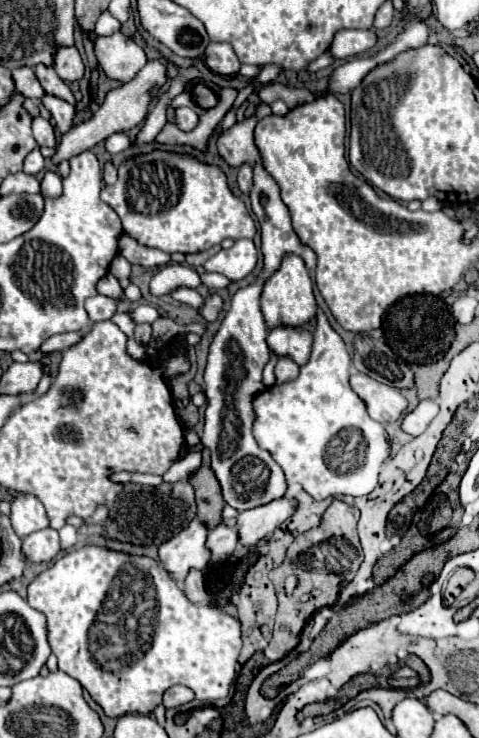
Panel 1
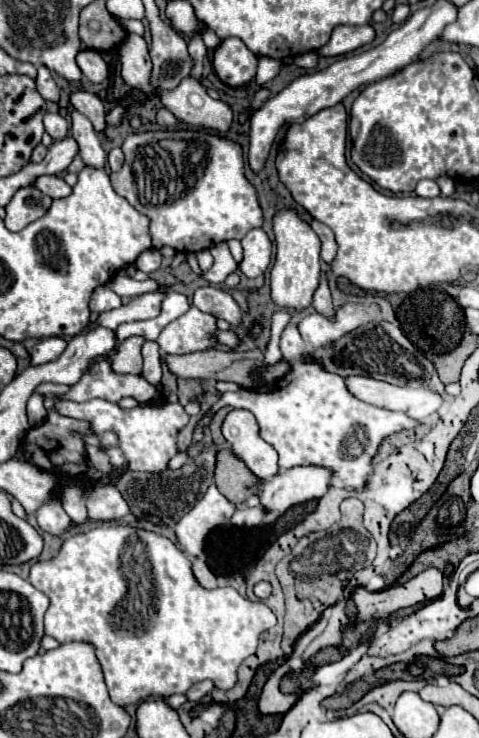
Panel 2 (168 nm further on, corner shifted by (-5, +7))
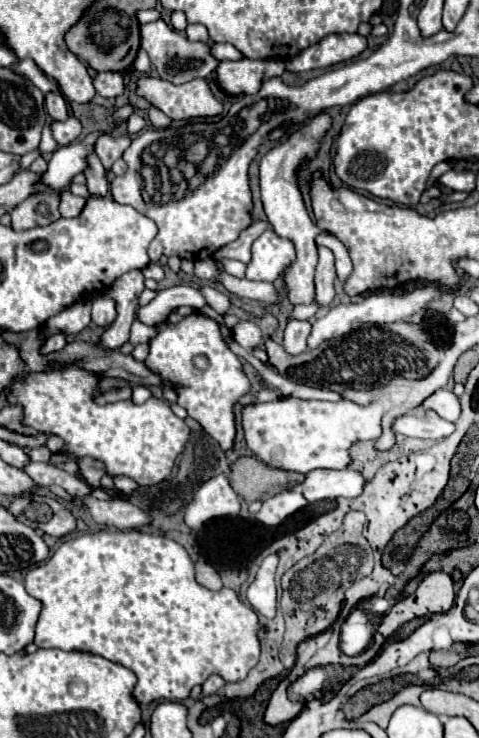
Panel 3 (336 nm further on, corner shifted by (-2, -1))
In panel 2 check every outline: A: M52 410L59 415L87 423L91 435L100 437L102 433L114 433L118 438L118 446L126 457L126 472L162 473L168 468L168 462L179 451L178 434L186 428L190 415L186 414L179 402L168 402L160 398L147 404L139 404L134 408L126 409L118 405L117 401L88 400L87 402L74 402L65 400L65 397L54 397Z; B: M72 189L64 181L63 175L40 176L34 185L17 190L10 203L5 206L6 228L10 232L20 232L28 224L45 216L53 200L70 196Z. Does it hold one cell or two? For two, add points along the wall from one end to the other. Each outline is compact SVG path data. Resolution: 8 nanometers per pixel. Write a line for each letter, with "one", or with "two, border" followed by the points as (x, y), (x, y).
A: one
B: two, border (32, 185), (43, 193), (53, 199)

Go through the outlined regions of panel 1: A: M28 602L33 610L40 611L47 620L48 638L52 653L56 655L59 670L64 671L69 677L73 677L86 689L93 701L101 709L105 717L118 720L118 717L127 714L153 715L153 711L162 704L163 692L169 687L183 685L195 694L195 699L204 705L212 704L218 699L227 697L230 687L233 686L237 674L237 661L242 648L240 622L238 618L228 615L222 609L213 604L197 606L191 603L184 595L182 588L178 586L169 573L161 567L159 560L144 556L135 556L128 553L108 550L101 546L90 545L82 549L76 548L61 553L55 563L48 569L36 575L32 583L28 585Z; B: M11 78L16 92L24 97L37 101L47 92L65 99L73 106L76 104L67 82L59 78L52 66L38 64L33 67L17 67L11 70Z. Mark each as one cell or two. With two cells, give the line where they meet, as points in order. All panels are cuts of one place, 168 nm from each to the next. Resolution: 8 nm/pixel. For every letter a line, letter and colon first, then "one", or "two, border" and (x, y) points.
A: one
B: two, border (33, 67), (32, 71), (37, 81), (46, 91)

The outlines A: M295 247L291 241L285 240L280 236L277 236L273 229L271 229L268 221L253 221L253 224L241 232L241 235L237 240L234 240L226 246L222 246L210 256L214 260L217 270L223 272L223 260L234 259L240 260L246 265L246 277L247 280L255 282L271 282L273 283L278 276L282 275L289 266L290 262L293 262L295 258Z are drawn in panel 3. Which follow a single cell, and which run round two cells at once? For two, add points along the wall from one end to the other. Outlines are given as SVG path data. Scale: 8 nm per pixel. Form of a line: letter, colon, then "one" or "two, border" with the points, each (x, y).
A: two, border (269, 228), (264, 230), (249, 246), (250, 257), (247, 264)

